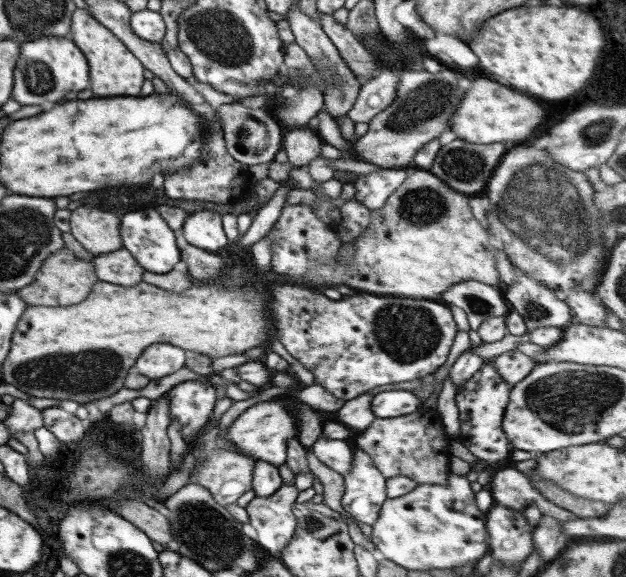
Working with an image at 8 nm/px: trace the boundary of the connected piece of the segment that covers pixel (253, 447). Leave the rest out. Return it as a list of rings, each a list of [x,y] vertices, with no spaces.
[[[274,397],[271,401],[259,402],[247,408],[242,414],[227,427],[225,437],[234,445],[234,453],[241,454],[255,461],[265,461],[270,465],[279,468],[286,463],[288,441],[298,435],[298,422],[293,415],[293,411],[289,407],[292,404],[291,399]]]

